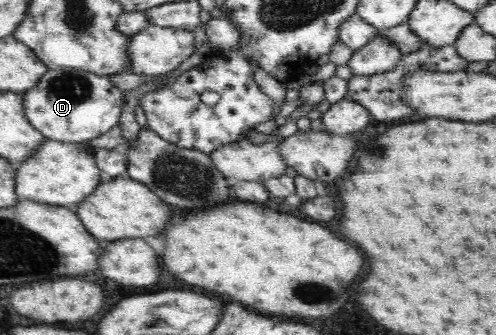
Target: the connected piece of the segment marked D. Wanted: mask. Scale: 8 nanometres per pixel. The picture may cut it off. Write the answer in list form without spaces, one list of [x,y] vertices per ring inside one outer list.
[[[60,68],[50,70],[40,83],[24,95],[26,115],[30,123],[50,140],[66,143],[86,143],[121,123],[124,111],[129,107],[128,92],[120,89],[109,77],[102,77],[81,69]]]

